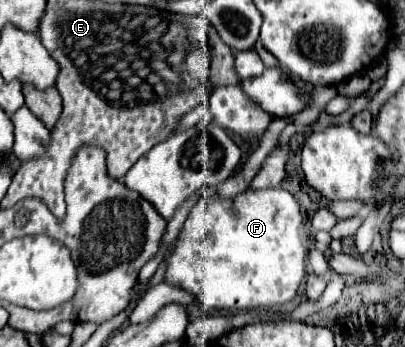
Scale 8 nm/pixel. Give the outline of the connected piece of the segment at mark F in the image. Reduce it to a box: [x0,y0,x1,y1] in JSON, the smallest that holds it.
[163,187,307,311]

